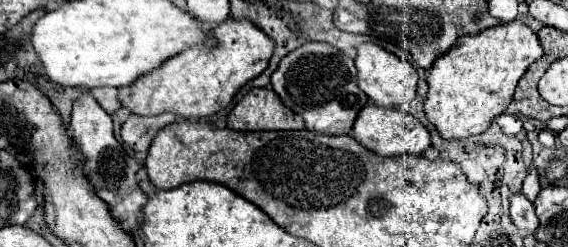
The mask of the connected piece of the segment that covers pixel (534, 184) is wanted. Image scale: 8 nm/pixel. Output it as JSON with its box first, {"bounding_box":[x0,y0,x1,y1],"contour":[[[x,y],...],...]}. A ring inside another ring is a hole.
{"bounding_box":[523,167,541,201],"contour":[[[533,167],[533,171],[527,175],[527,179],[523,181],[523,195],[529,199],[529,201],[535,201],[537,199],[537,193],[541,191],[541,185],[539,185],[539,177],[537,177],[537,171]]]}

